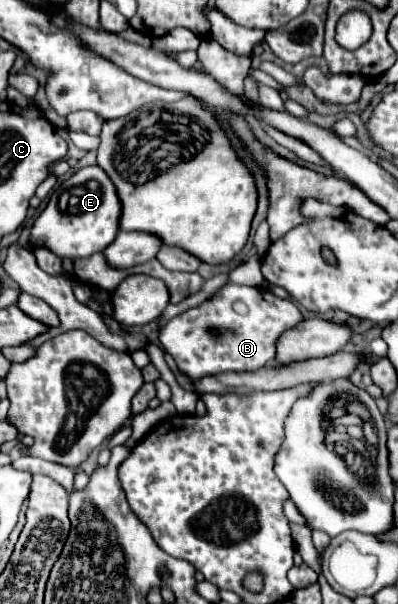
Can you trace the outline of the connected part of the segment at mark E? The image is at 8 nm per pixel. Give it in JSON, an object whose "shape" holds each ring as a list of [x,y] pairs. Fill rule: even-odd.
{"shape":[[[93,166],[93,174],[83,168],[81,176],[75,174],[61,182],[49,196],[47,208],[39,214],[31,230],[31,244],[45,246],[59,258],[87,258],[95,252],[103,252],[119,232],[121,204],[115,184],[103,172],[103,168]]]}

